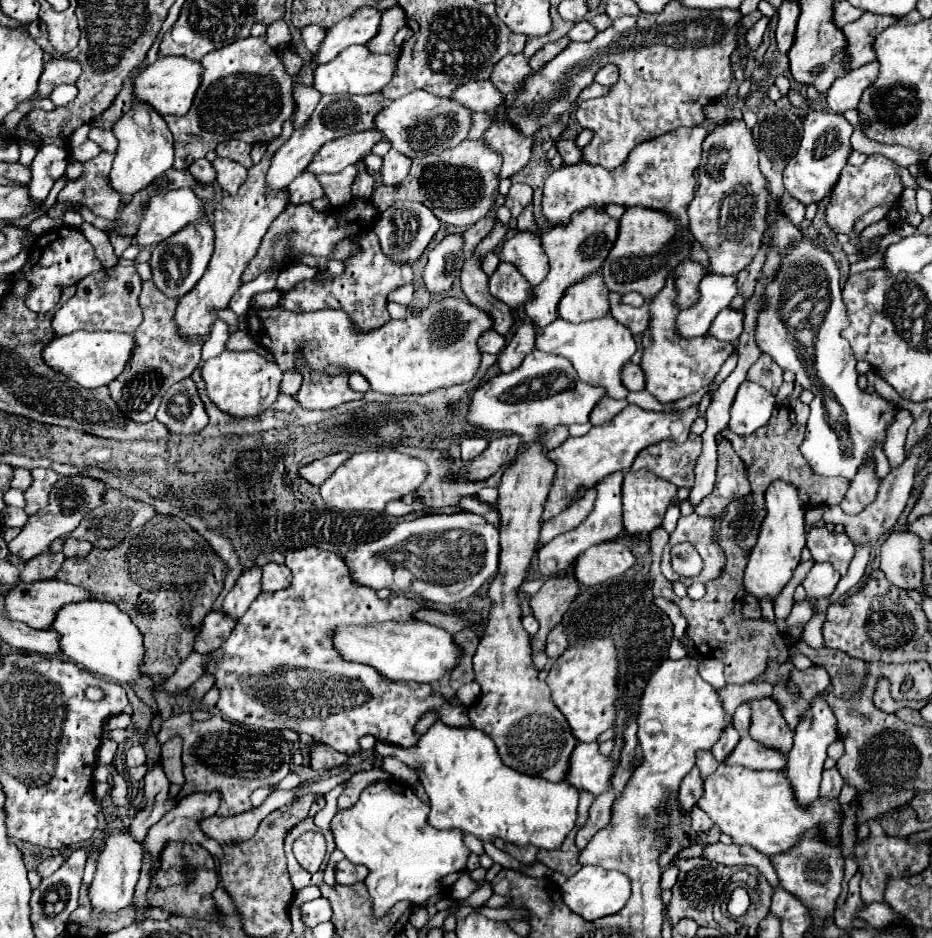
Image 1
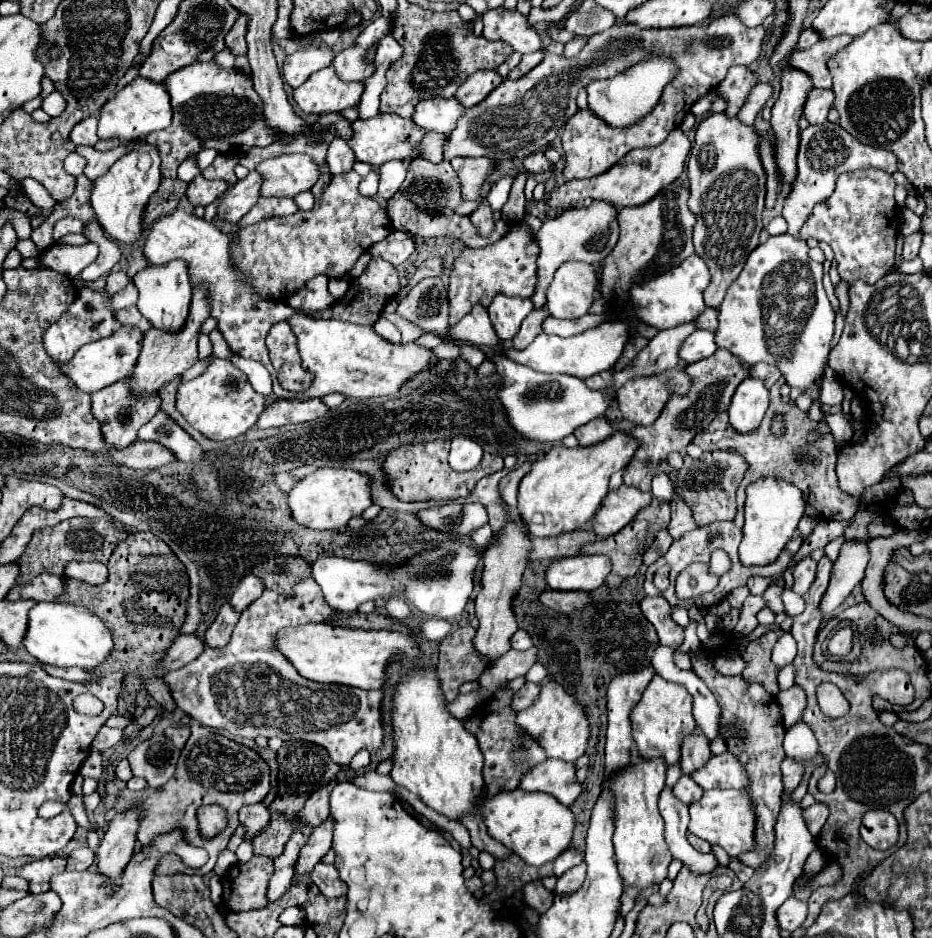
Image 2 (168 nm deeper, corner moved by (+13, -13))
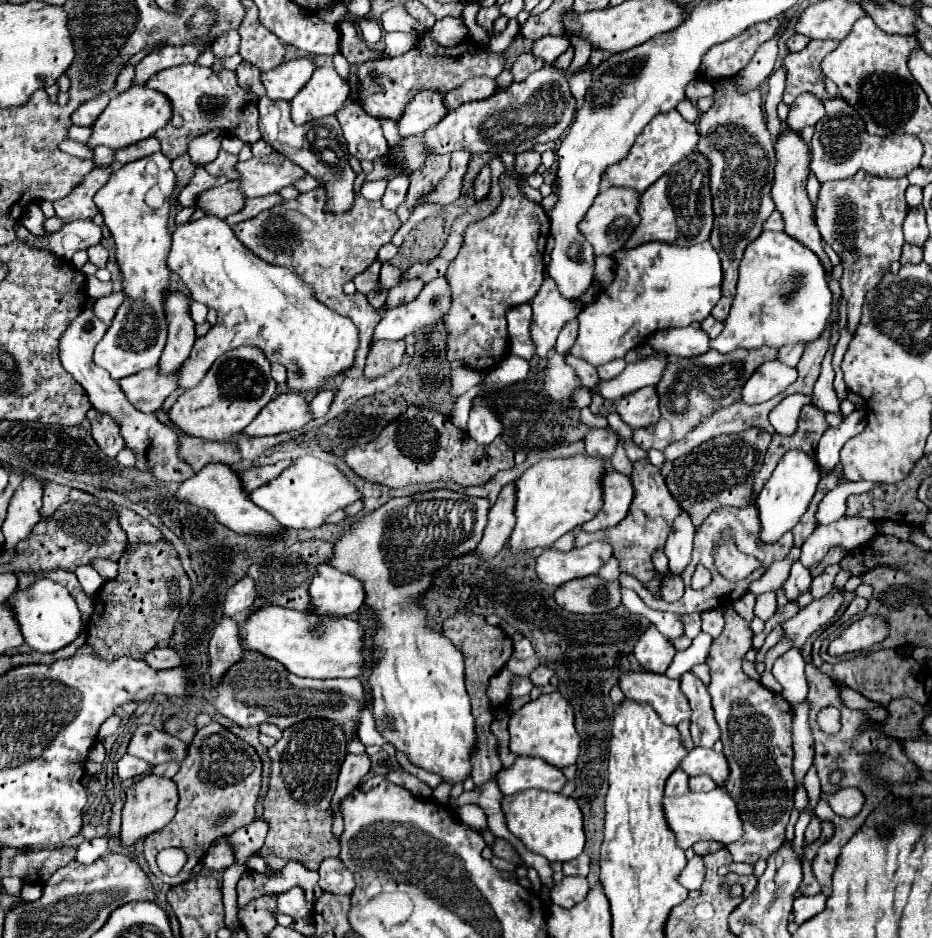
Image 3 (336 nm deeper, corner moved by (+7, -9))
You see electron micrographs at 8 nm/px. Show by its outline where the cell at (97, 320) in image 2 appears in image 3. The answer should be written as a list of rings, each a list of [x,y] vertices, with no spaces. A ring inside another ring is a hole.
[[[86,307],[66,329],[66,333],[60,339],[60,361],[64,365],[64,369],[84,387],[90,403],[100,411],[110,415],[118,425],[120,425],[120,435],[124,437],[126,449],[130,449],[136,455],[136,469],[144,471],[144,473],[152,473],[152,477],[156,477],[158,481],[164,483],[182,483],[186,479],[190,479],[196,471],[180,457],[178,453],[178,435],[174,429],[170,429],[168,425],[160,423],[156,419],[156,415],[146,415],[140,413],[138,409],[134,409],[126,395],[122,393],[120,385],[110,377],[108,371],[100,369],[94,361],[92,361],[92,349],[96,347],[96,343],[104,337],[108,325],[104,325],[100,319],[94,317],[92,309]]]

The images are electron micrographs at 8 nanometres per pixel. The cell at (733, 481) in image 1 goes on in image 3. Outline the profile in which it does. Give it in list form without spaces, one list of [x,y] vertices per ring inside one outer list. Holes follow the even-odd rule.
[[[744,429],[744,433],[714,437],[704,445],[698,445],[690,453],[678,457],[672,465],[666,485],[672,497],[680,507],[690,515],[694,527],[700,527],[702,521],[718,507],[746,507],[754,499],[752,477],[764,465],[764,455],[770,445],[770,433],[764,429]]]

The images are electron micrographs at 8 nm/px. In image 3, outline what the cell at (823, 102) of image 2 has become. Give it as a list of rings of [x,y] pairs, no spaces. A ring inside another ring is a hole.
[[[804,93],[790,105],[790,113],[788,113],[786,125],[792,131],[802,131],[808,125],[816,125],[822,117],[824,117],[822,101],[812,97],[810,93]]]

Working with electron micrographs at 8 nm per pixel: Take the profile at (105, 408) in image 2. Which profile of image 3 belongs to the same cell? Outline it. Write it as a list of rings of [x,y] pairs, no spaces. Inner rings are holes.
[[[96,409],[88,411],[88,421],[92,425],[92,437],[102,449],[106,457],[116,457],[120,449],[124,449],[124,439],[120,435],[120,427],[108,415],[102,415]]]

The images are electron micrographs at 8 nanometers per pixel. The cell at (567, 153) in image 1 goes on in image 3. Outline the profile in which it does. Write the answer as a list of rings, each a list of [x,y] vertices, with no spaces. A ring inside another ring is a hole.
[[[526,151],[526,153],[518,153],[516,161],[514,161],[514,171],[520,175],[532,175],[536,173],[538,165],[540,165],[540,153],[536,151]]]

